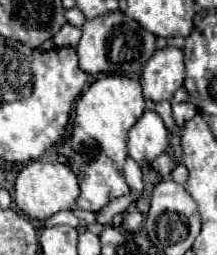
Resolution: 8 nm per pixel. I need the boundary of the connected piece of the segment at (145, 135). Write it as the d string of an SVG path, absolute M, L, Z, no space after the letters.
M146 110L128 132L128 156L140 166L144 166L150 164L156 156L160 156L166 148L168 130L162 118L156 112Z

